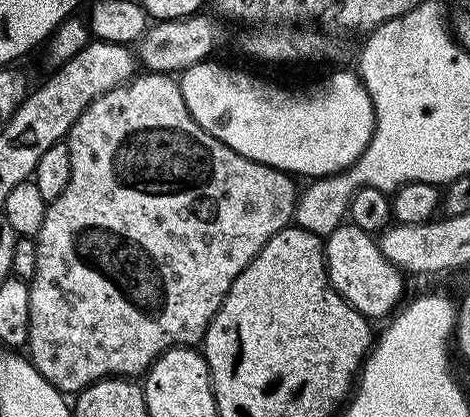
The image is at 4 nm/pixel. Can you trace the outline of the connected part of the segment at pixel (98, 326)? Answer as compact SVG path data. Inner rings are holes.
M140 72L113 91L103 93L73 123L65 138L69 147L69 183L55 201L50 202L34 239L37 243L37 269L31 276L29 295L29 335L25 346L37 371L64 395L78 395L102 377L138 378L167 349L195 347L207 334L207 324L215 318L229 287L258 255L273 235L292 224L297 200L296 178L268 165L257 163L209 135L189 115L179 82L165 73Z

